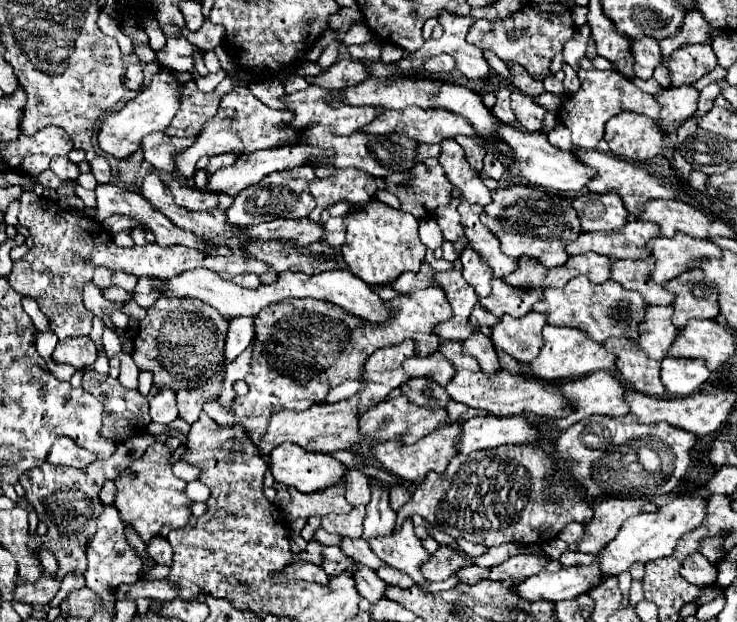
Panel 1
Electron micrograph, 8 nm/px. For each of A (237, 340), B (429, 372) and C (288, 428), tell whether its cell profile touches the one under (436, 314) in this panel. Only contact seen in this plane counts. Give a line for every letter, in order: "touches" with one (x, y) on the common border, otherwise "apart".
A: touches (253, 331)
B: touches (425, 356)
C: touches (286, 408)

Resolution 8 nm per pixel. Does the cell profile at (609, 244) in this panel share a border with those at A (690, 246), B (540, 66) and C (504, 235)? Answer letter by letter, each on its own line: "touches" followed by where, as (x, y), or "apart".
A: touches (647, 242)
B: apart
C: touches (567, 242)

